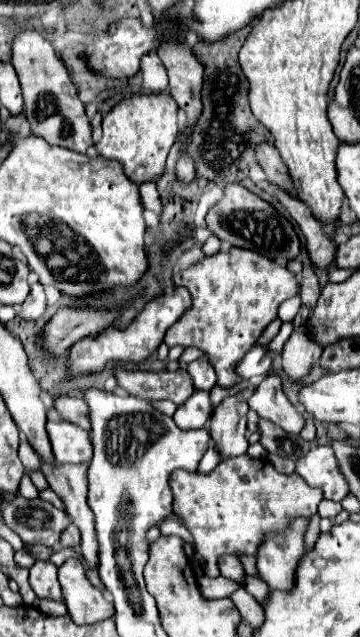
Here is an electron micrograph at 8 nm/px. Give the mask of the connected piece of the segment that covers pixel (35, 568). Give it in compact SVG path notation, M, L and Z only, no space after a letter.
M37 560L29 570L29 584L37 598L63 601L61 586L57 582L57 566L53 566L51 562Z

